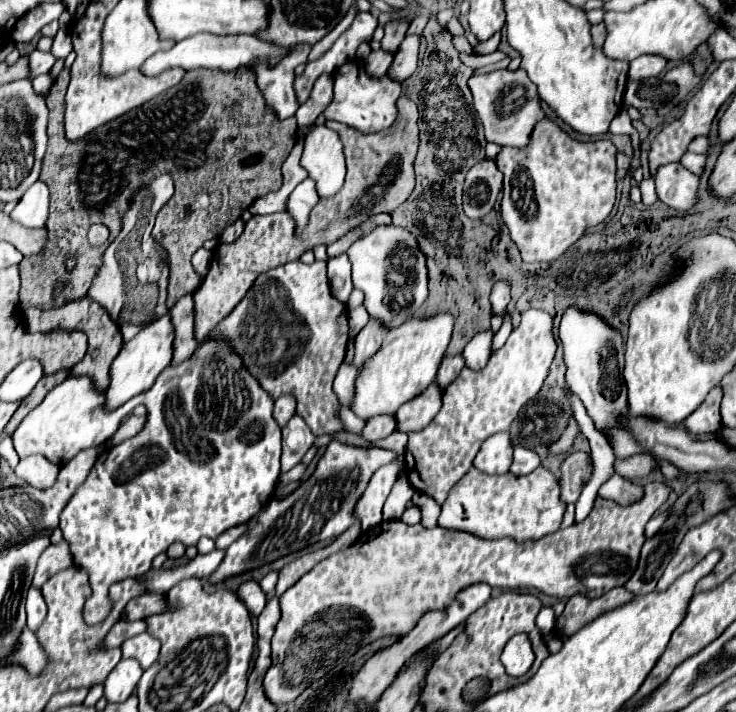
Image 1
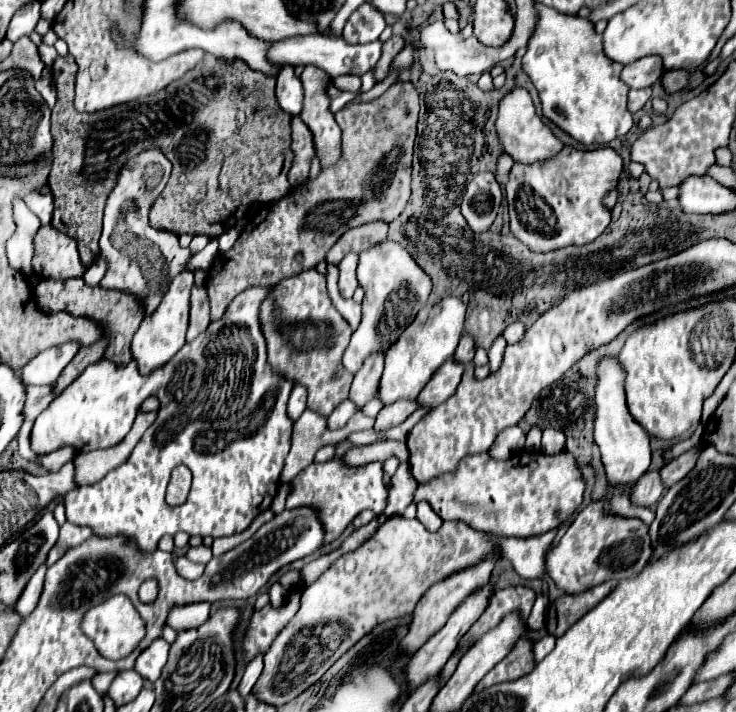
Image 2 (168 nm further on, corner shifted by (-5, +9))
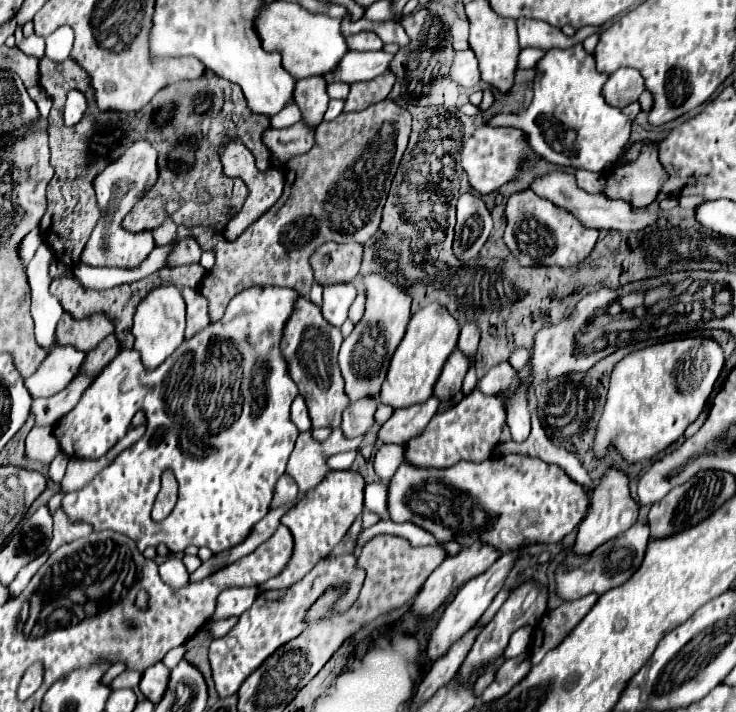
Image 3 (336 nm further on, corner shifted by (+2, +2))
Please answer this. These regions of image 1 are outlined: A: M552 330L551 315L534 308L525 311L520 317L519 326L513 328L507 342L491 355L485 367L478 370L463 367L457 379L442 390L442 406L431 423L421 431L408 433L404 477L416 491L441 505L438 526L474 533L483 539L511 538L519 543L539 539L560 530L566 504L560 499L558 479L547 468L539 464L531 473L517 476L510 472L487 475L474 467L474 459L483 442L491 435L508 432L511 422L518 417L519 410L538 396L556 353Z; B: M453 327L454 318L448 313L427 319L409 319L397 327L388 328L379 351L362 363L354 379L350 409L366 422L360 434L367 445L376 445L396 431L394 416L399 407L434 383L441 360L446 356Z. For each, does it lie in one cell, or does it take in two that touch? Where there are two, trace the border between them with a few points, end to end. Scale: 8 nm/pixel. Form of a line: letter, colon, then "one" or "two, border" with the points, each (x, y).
A: two, border (473, 467), (448, 492), (442, 505)
B: two, border (393, 416), (391, 414), (378, 414), (365, 421)

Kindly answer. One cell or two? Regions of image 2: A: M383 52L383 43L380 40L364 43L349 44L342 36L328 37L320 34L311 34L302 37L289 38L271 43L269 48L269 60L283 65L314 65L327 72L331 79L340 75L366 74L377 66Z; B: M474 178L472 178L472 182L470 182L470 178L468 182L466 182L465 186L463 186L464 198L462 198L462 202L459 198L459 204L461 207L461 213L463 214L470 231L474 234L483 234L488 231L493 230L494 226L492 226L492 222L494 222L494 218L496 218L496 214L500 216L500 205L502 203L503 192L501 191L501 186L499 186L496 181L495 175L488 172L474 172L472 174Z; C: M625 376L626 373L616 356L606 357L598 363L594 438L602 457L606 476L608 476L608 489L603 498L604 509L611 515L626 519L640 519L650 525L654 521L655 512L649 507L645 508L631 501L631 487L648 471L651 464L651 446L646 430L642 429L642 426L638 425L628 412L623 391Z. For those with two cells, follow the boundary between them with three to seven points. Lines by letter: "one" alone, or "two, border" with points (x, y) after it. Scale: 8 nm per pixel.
A: one
B: one
C: one

